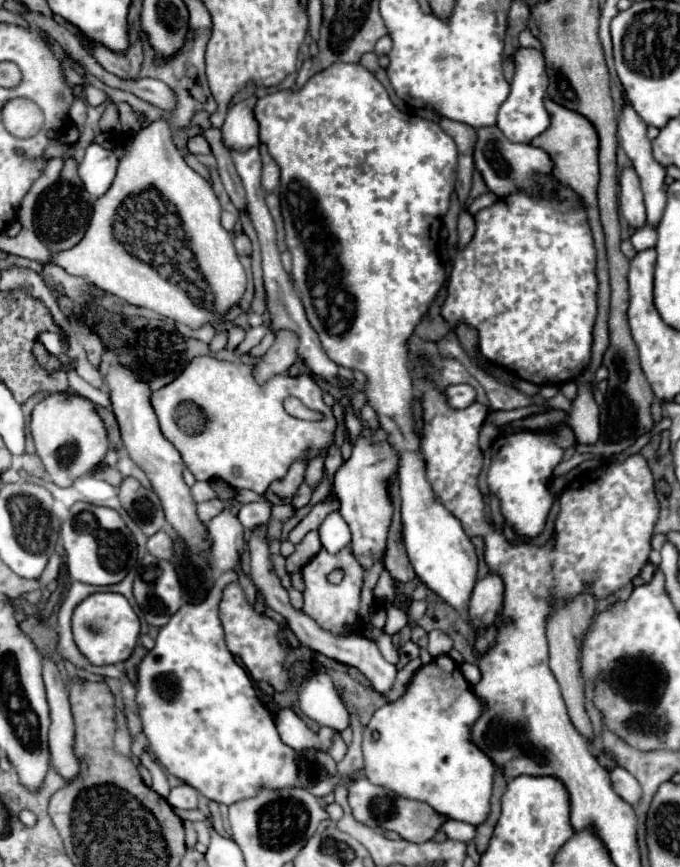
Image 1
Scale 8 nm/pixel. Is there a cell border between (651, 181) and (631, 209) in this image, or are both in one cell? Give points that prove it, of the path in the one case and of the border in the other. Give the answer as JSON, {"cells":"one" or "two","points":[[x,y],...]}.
{"cells":"two","points":[[630,165],[635,169],[635,172],[638,174],[639,180],[641,181],[641,188],[643,191],[643,198],[646,208],[646,226]]}

